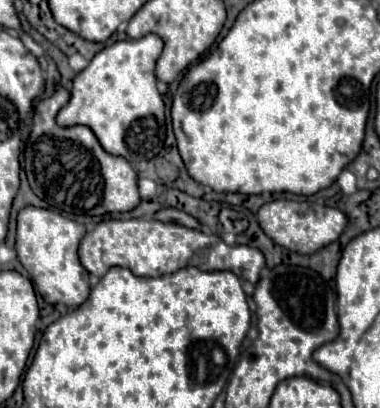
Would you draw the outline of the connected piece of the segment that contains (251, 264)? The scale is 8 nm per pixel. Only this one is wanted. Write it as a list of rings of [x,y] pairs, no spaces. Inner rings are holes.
[[[108,219],[96,225],[94,231],[88,231],[78,249],[80,263],[88,273],[102,277],[110,267],[128,267],[134,275],[160,277],[174,273],[182,267],[194,263],[202,271],[232,271],[240,279],[258,283],[260,271],[266,265],[264,255],[248,245],[226,245],[218,235],[206,235],[176,223],[146,221],[146,219]]]

